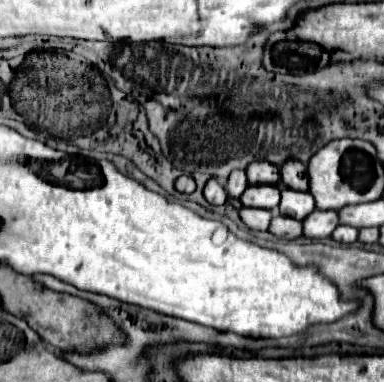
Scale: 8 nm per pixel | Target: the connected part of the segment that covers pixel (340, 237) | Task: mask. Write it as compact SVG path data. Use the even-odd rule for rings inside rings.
M337 226L337 228L333 230L331 238L333 238L335 242L341 242L341 244L351 244L351 242L357 240L357 234L359 234L359 230L353 228L353 226Z

